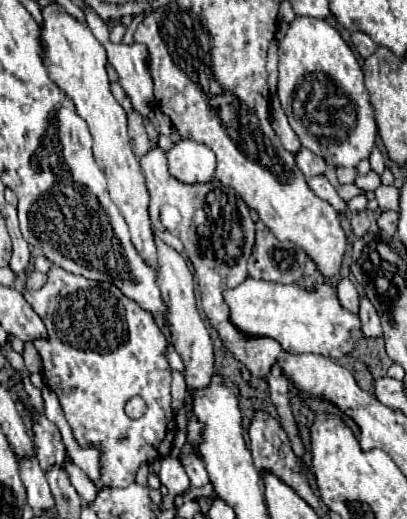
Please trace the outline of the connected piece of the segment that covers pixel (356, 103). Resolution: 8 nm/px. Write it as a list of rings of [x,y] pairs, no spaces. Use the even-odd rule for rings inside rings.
[[[296,17],[278,45],[278,73],[278,97],[302,147],[324,157],[334,167],[356,167],[362,159],[368,159],[376,143],[376,121],[368,89],[364,87],[364,73],[352,49],[330,23],[316,17]]]

